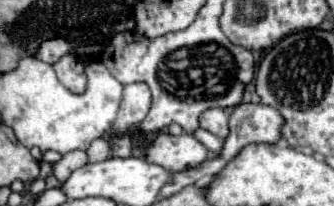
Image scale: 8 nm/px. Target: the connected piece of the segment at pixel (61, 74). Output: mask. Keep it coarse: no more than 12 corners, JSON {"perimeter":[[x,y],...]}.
{"perimeter":[[65,55],[53,65],[57,79],[73,93],[83,93],[83,61]]}

